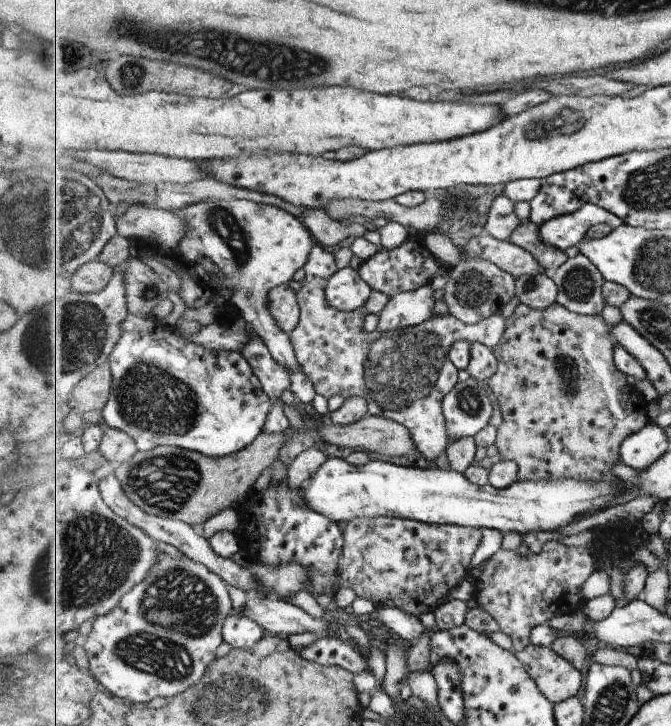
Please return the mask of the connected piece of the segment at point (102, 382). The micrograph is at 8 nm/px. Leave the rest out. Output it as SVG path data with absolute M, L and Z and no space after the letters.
M105 364L88 375L75 389L72 406L76 412L84 414L91 410L104 410L112 397L111 368Z

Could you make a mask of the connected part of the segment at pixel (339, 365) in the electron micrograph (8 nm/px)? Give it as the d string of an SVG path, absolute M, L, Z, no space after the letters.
M316 244L312 257L304 268L306 277L303 286L296 292L297 302L300 304L300 325L291 334L293 347L297 359L306 376L315 384L315 391L328 400L337 395L346 400L361 396L368 403L368 414L389 418L403 424L412 431L413 442L417 444L417 451L429 462L446 454L451 439L446 426L446 418L442 410L442 403L449 392L460 382L459 370L454 367L449 358L453 344L458 341L481 342L495 348L501 338L504 338L507 320L498 311L493 316L481 320L478 324L466 324L453 314L435 316L428 322L408 329L398 329L396 332L385 333L385 330L375 329L373 332L363 330L365 316L369 314L365 308L350 312L337 310L329 303L326 296L329 282L338 272L335 256L323 250Z

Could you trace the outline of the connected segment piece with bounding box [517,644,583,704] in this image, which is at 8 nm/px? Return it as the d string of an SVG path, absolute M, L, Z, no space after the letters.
M529 644L525 650L517 650L517 658L551 703L558 704L579 694L583 674L552 647Z

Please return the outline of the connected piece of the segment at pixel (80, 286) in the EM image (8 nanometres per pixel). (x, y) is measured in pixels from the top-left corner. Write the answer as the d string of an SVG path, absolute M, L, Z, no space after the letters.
M96 259L81 266L73 276L73 291L77 293L97 293L105 290L111 283L115 270Z

